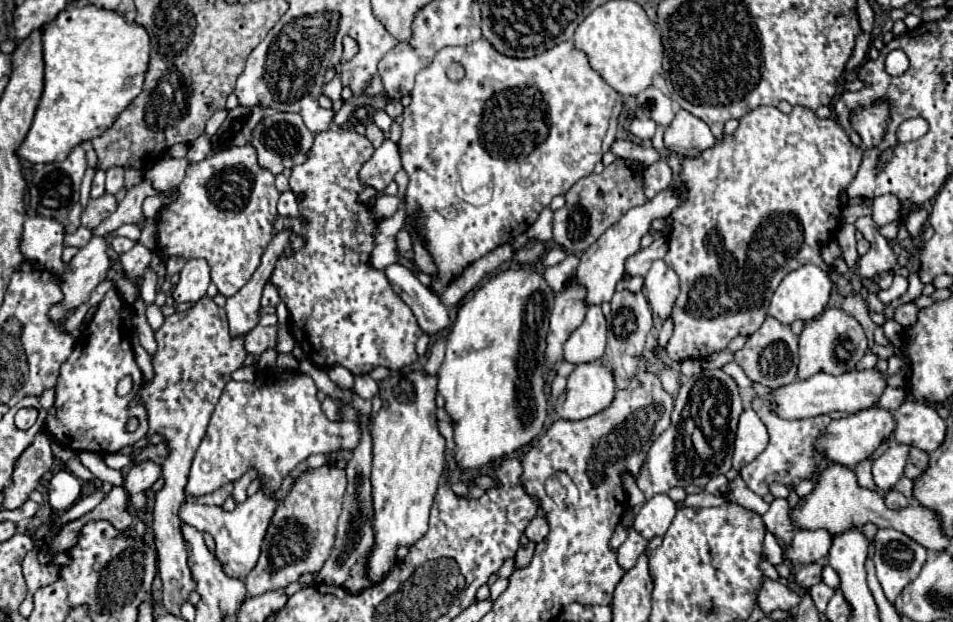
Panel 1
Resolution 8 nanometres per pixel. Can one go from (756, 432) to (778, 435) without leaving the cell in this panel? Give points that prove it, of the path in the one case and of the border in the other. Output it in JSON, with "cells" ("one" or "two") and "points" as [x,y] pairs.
{"cells":"two","points":[[739,476],[741,468],[753,462],[759,454],[765,451],[767,444],[769,444],[767,427],[748,403]]}

